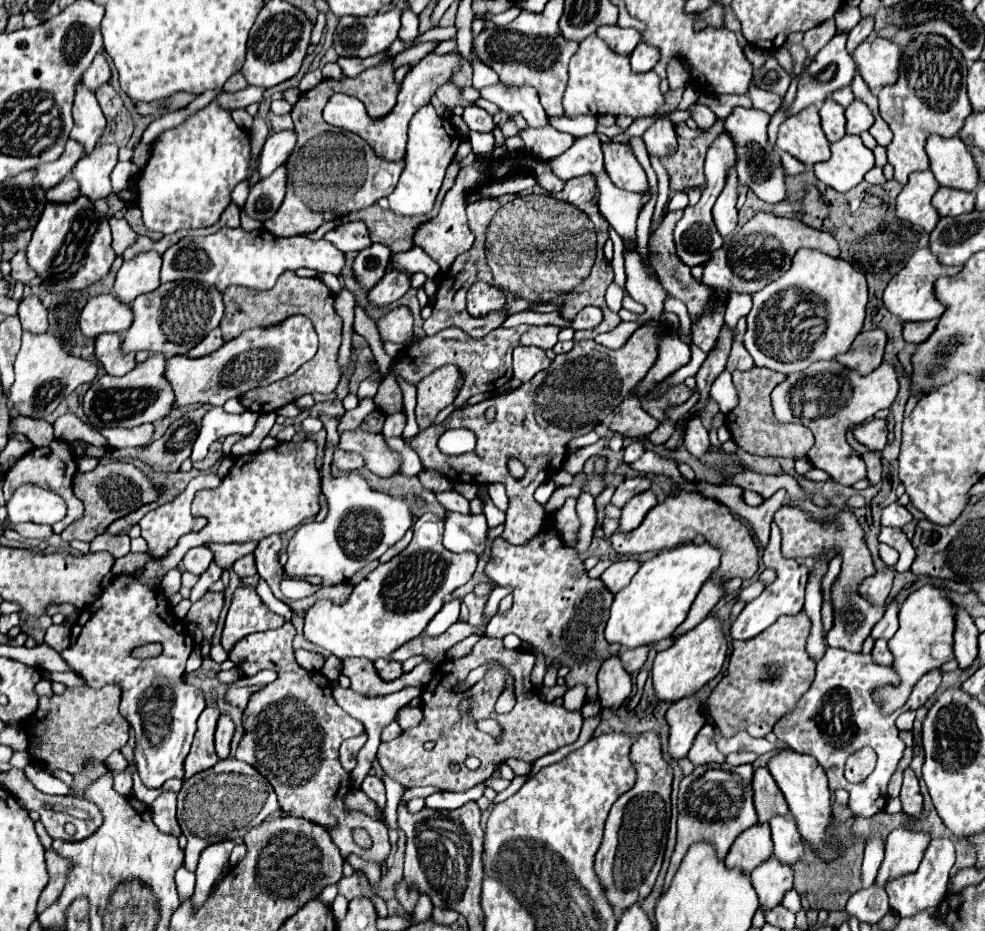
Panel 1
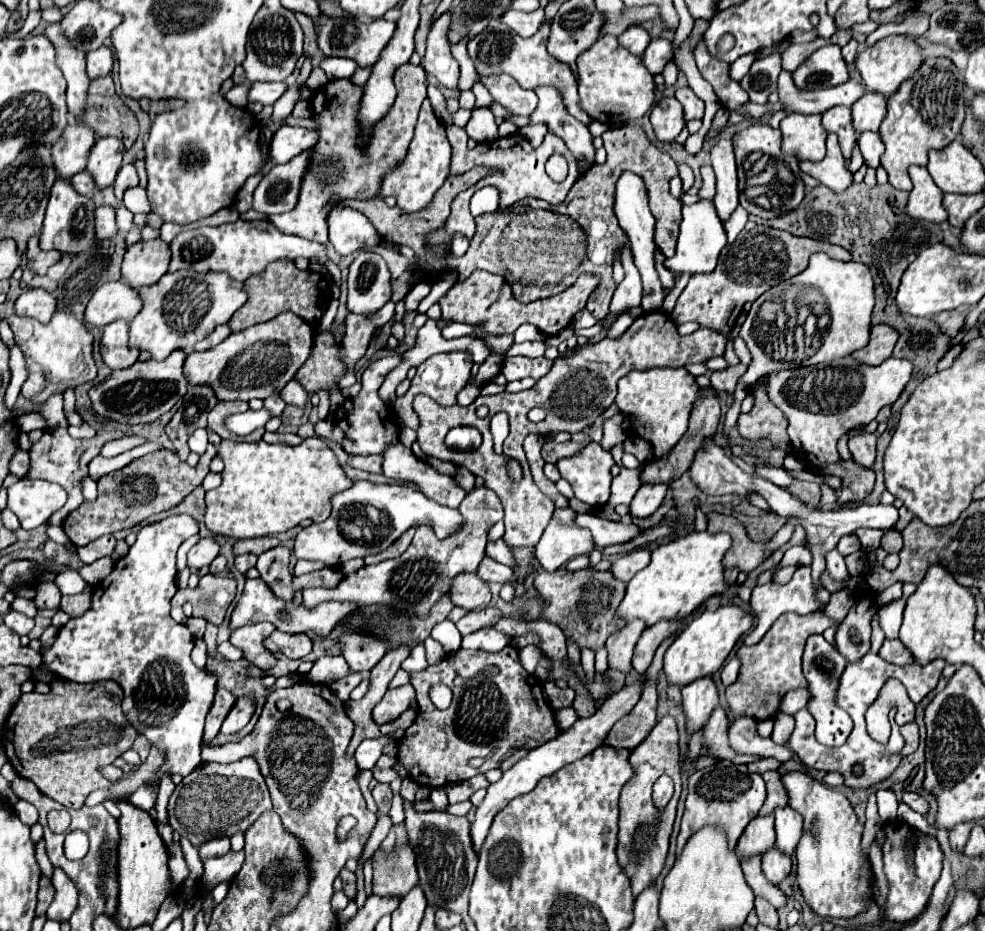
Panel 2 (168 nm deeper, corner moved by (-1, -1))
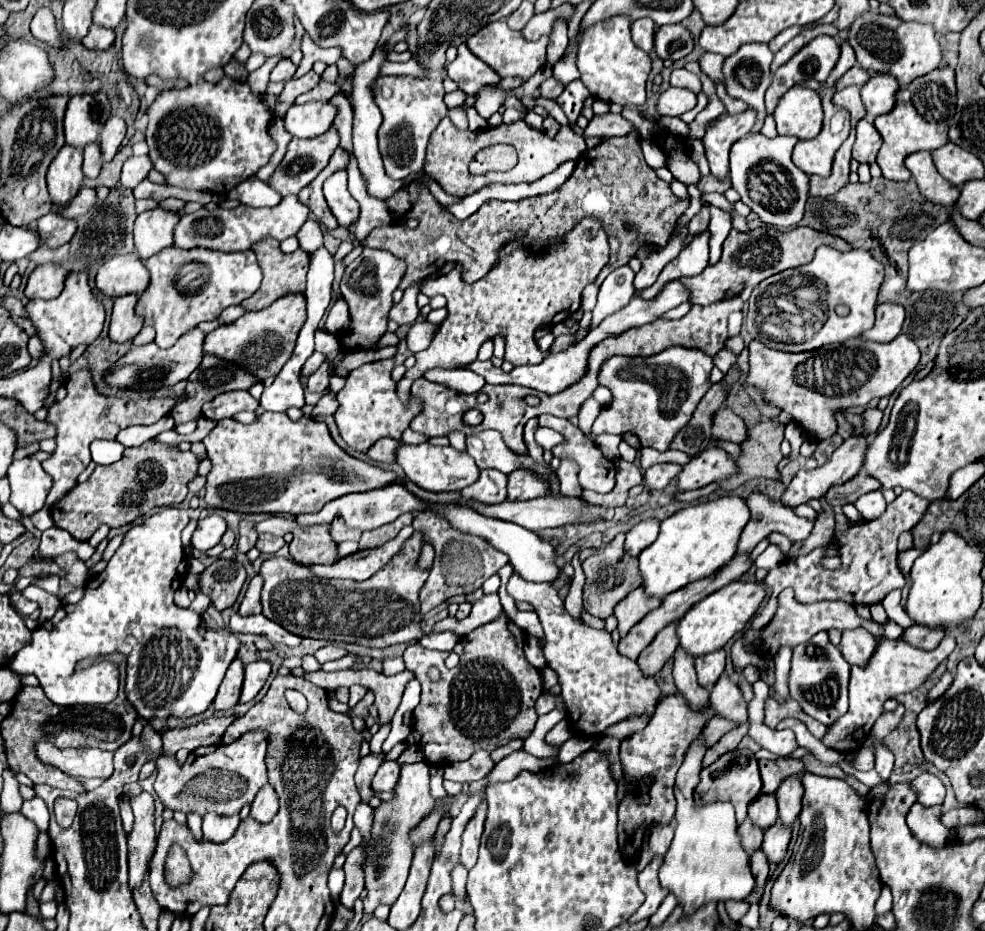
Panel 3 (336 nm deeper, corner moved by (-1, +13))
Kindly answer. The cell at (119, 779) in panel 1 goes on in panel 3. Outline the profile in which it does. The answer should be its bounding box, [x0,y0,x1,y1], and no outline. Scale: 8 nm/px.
[35,742,113,778]

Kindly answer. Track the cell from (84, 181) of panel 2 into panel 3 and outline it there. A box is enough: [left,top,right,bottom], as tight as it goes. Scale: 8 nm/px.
[83,142,101,178]

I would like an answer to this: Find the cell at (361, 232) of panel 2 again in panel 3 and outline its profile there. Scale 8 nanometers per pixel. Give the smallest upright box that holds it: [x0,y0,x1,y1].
[323,170,359,228]

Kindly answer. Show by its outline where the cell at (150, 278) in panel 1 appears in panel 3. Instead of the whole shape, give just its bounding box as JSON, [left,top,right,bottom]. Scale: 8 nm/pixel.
[135,208,181,260]

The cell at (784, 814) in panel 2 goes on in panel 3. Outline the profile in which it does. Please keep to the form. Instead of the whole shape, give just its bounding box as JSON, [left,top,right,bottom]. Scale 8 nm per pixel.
[775,776,803,824]

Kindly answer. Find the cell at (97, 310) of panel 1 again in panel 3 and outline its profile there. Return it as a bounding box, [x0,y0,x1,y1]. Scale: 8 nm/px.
[97,252,149,296]

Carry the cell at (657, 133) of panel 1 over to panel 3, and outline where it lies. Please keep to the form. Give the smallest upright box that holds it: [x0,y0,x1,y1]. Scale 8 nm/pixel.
[657,88,697,116]

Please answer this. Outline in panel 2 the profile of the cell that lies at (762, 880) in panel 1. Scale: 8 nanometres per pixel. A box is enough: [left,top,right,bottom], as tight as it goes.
[763,848,791,884]

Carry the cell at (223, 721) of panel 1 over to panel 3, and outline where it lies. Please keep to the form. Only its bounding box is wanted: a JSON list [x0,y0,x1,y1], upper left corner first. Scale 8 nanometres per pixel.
[241,660,271,702]

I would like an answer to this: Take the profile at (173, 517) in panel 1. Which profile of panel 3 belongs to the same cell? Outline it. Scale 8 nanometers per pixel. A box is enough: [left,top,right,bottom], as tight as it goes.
[9,508,241,720]

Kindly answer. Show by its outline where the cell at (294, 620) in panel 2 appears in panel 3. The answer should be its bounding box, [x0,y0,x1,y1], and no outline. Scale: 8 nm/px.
[259,532,429,648]

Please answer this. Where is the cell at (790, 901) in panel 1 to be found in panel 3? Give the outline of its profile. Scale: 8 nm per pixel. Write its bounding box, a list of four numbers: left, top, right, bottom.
[739,818,763,854]

